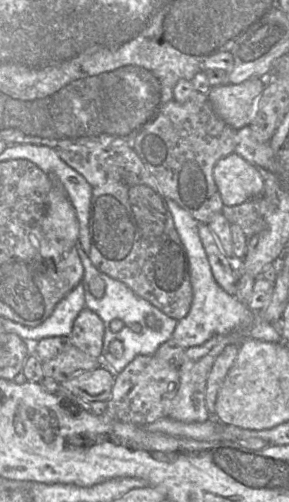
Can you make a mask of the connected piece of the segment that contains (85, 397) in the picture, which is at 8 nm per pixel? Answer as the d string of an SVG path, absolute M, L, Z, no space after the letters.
M103 367L78 373L59 382L69 393L86 403L108 401L111 397L115 375Z

